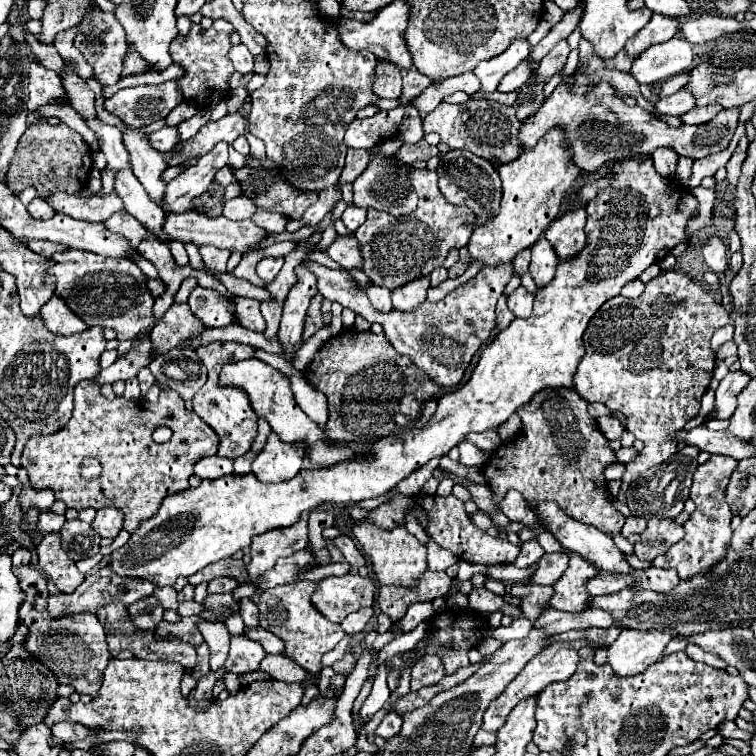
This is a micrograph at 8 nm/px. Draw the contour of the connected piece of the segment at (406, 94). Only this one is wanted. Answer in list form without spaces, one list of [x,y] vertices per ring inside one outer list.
[[[413,67],[403,69],[401,75],[403,75],[403,91],[401,91],[401,97],[397,99],[399,105],[407,105],[417,93],[421,93],[421,89],[425,89],[431,83],[429,77],[417,73],[417,69],[413,69]]]

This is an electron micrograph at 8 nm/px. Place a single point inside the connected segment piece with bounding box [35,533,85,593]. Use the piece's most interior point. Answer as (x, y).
(52, 561)

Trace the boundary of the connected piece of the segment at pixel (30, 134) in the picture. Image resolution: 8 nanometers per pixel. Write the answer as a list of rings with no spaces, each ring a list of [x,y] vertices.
[[[37,121],[27,127],[27,131],[19,141],[17,153],[13,157],[13,165],[9,165],[7,187],[13,193],[21,193],[25,187],[33,185],[39,191],[39,197],[57,191],[77,193],[85,187],[91,167],[93,161],[91,161],[89,145],[83,141],[79,133],[75,133],[63,123],[53,127],[47,121]]]

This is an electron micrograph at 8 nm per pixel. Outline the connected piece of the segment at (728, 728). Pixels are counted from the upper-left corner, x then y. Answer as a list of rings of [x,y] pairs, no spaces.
[[[724,721],[721,723],[717,729],[717,733],[723,738],[735,738],[742,741],[748,741],[751,738],[751,734],[739,729],[734,721]]]

